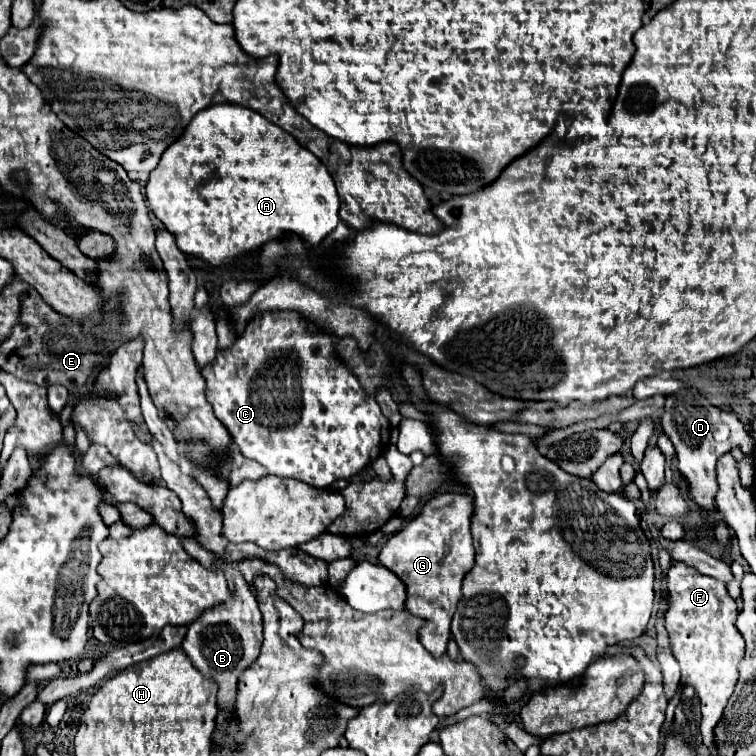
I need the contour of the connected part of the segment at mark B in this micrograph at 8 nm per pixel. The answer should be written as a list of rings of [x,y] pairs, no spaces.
[[[216,556],[212,562],[224,570],[224,574],[228,578],[228,586],[234,596],[228,602],[202,612],[202,616],[198,620],[194,620],[194,624],[188,626],[186,638],[182,642],[182,650],[188,654],[192,664],[202,674],[208,674],[218,684],[218,706],[222,706],[222,704],[232,706],[236,702],[238,676],[242,674],[244,668],[248,668],[256,660],[256,656],[260,652],[262,614],[258,610],[258,600],[252,594],[248,582],[240,574],[240,570],[236,570],[234,566],[220,564],[220,560],[216,560]]]

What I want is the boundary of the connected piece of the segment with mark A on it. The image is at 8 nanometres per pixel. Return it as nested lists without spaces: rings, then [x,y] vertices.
[[[212,104],[210,108],[204,108],[202,112],[198,112],[198,116],[194,116],[194,120],[186,126],[186,132],[170,148],[166,148],[166,152],[162,154],[162,160],[158,162],[158,168],[154,168],[154,172],[150,172],[150,178],[146,182],[146,198],[150,202],[150,208],[152,208],[154,216],[160,222],[164,222],[164,226],[176,236],[176,244],[178,244],[178,248],[184,254],[198,256],[200,260],[210,262],[210,264],[226,264],[226,266],[232,266],[236,258],[246,256],[246,254],[258,250],[260,246],[264,246],[272,238],[282,236],[286,232],[294,232],[294,234],[302,236],[308,246],[316,246],[340,222],[340,216],[338,216],[340,200],[338,200],[336,184],[334,184],[328,168],[312,152],[308,152],[306,148],[302,148],[292,134],[288,134],[280,126],[272,124],[270,120],[266,120],[262,114],[254,112],[252,108],[238,106],[238,104]]]

